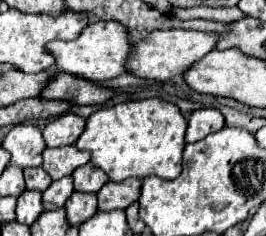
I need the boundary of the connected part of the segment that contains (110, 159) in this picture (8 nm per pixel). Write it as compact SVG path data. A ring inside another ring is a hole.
M158 97L124 101L112 107L102 107L86 119L86 129L76 141L78 149L92 153L92 163L108 173L110 181L124 181L130 177L158 175L162 179L176 179L182 173L182 151L186 119L174 103Z

